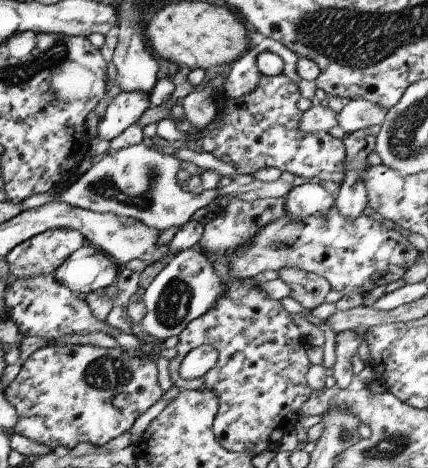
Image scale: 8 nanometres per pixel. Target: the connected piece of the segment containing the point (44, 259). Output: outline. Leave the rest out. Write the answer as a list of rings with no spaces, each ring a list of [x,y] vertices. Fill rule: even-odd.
[[[49,229],[15,245],[5,256],[10,273],[16,278],[51,273],[75,249],[85,244],[75,229]]]

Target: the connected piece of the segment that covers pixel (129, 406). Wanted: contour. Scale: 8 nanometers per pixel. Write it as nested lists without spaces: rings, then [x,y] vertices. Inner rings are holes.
[[[65,345],[65,346],[51,346],[41,347],[32,352],[23,364],[20,365],[17,375],[8,385],[7,390],[3,391],[5,400],[15,408],[17,415],[17,421],[12,428],[12,432],[28,439],[34,440],[36,443],[47,445],[49,448],[54,449],[56,446],[64,446],[65,448],[72,449],[77,443],[86,442],[95,446],[101,446],[106,442],[109,442],[111,438],[115,438],[118,434],[129,430],[133,421],[141,414],[145,412],[149,406],[155,404],[160,397],[165,395],[159,388],[157,383],[157,369],[155,369],[155,362],[150,360],[147,356],[136,355],[135,352],[127,352],[124,348],[100,348],[97,345]],[[116,394],[126,394],[125,403],[122,407],[116,408],[111,403],[111,400],[115,398]]]

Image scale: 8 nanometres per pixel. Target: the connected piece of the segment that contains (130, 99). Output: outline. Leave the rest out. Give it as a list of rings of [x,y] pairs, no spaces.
[[[120,91],[113,97],[103,116],[98,118],[97,136],[107,140],[121,134],[127,126],[137,123],[139,116],[150,107],[147,93]]]

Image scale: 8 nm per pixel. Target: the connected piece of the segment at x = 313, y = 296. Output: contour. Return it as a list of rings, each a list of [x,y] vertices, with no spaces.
[[[281,267],[277,276],[289,287],[288,296],[305,310],[321,304],[330,290],[329,283],[322,276],[297,267]]]

